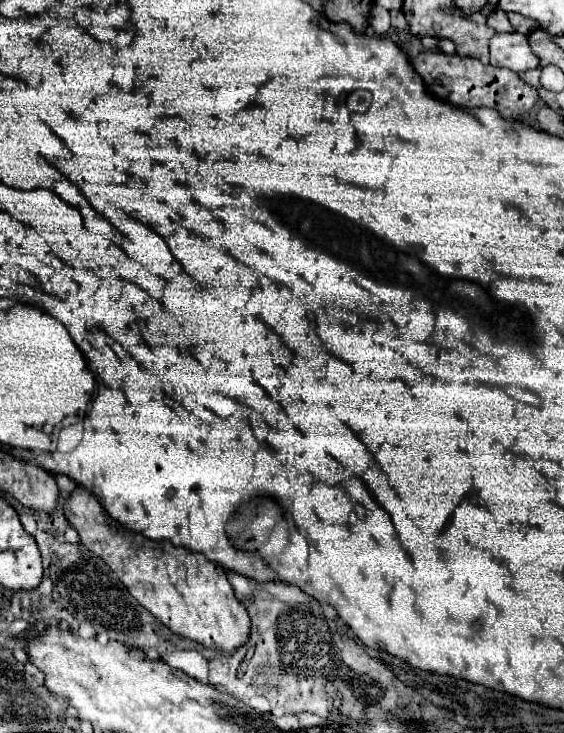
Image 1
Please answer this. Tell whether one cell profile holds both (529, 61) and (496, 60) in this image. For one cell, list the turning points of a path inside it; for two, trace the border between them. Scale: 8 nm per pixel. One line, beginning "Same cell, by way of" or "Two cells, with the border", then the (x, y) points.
Same cell, by way of (514, 61)

